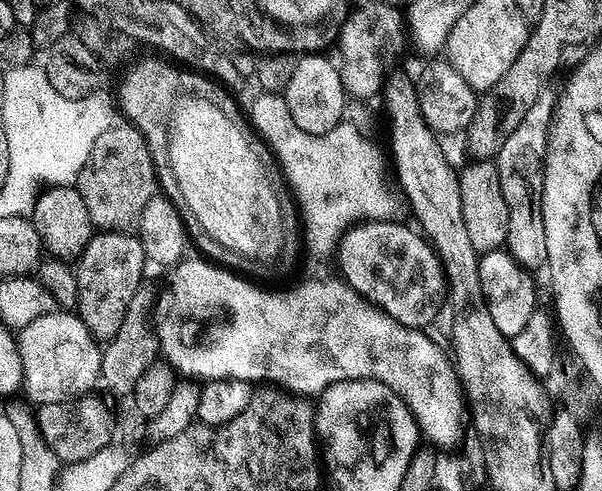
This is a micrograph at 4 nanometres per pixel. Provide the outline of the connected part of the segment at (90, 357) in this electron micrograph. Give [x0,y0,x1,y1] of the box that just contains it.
[17,311,103,407]

